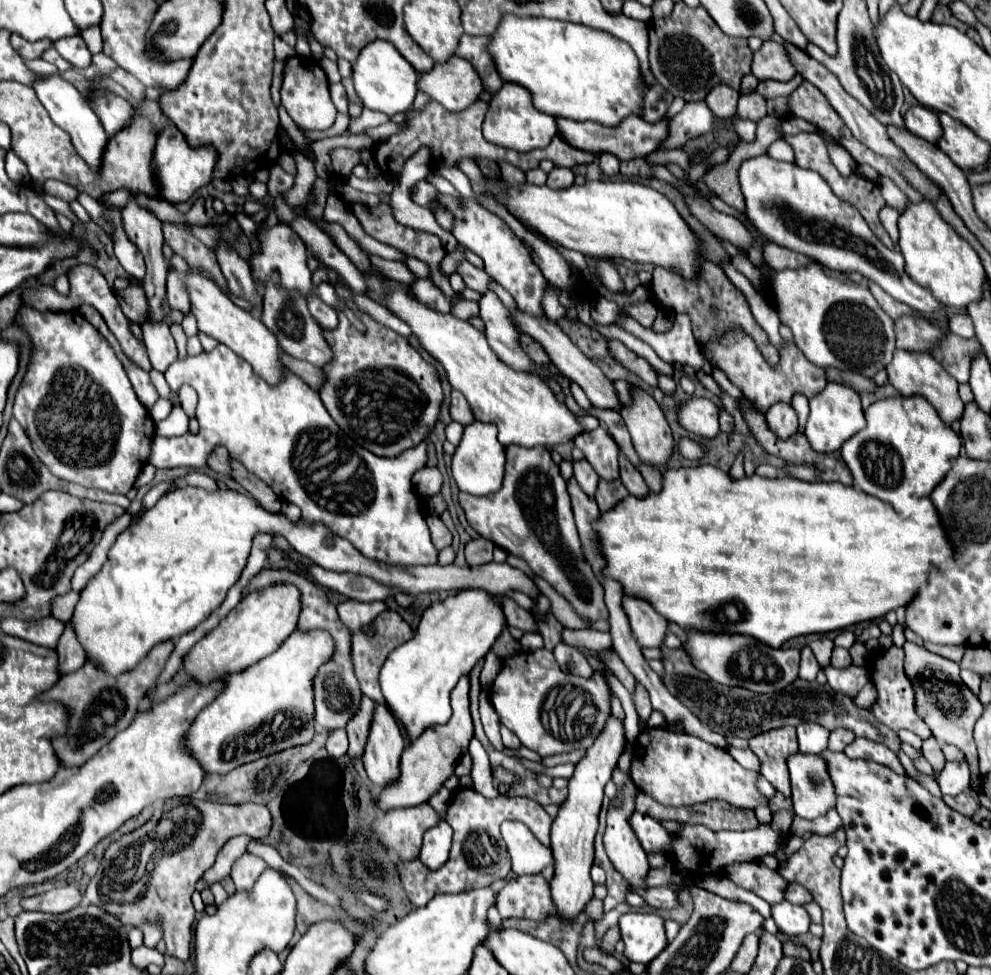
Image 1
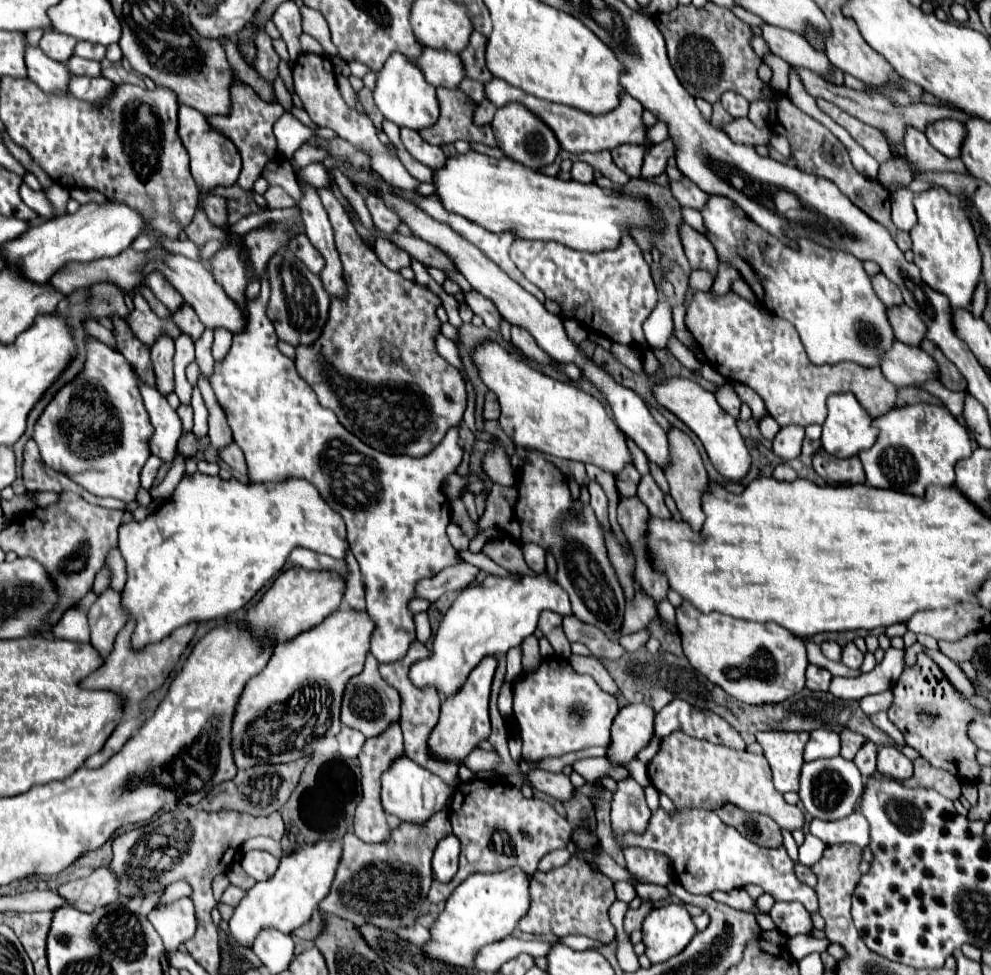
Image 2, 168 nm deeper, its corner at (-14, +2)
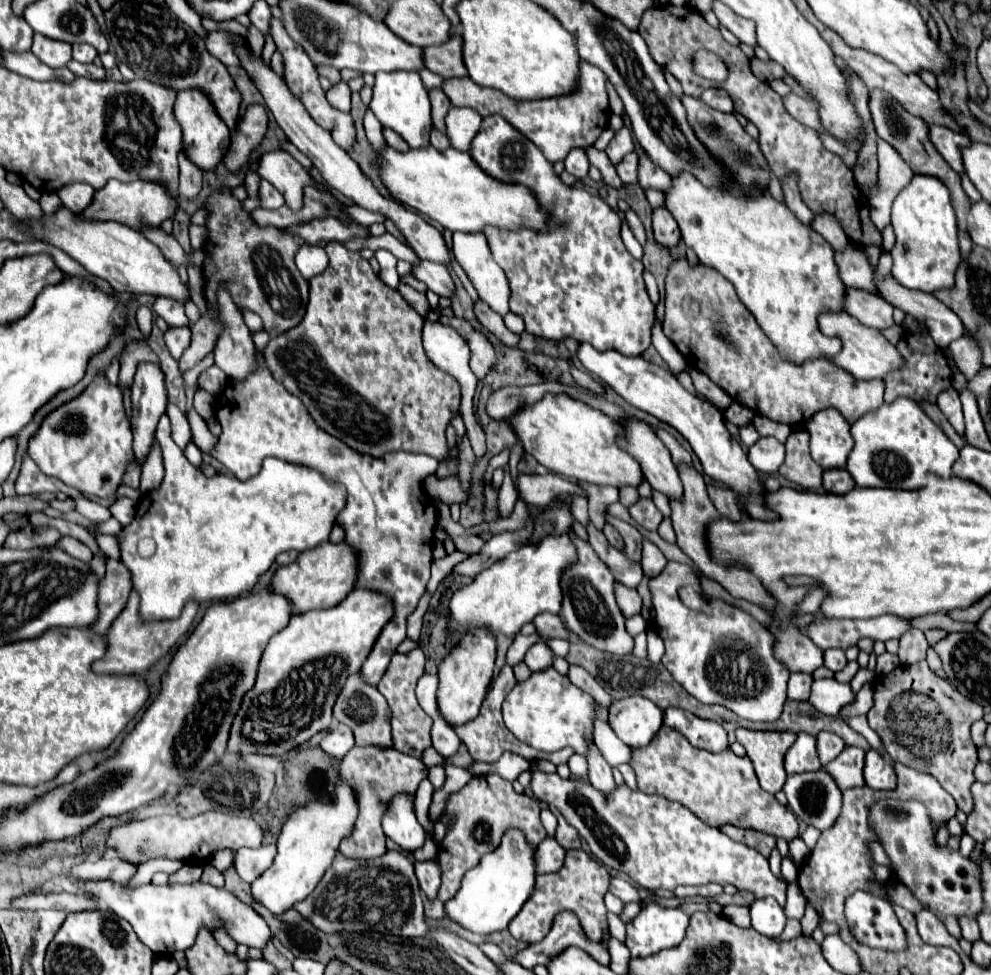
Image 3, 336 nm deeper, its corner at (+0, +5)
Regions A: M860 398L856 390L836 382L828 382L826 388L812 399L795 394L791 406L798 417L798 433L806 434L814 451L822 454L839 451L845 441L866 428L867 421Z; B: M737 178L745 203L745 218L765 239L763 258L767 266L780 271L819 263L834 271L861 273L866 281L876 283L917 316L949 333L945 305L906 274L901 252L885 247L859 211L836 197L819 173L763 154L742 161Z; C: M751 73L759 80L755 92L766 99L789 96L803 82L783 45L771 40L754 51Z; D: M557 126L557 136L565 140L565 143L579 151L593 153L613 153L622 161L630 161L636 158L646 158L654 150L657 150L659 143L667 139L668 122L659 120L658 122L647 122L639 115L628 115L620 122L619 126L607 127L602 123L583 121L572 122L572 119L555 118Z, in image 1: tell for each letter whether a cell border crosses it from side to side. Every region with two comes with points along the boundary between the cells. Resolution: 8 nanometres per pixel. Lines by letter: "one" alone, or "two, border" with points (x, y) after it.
A: two, border (809, 399), (809, 411), (804, 426), (805, 433)
B: two, border (765, 242), (773, 242), (796, 252), (801, 252), (817, 262)
C: two, border (796, 73), (791, 79), (786, 81), (773, 79), (759, 81)
D: one

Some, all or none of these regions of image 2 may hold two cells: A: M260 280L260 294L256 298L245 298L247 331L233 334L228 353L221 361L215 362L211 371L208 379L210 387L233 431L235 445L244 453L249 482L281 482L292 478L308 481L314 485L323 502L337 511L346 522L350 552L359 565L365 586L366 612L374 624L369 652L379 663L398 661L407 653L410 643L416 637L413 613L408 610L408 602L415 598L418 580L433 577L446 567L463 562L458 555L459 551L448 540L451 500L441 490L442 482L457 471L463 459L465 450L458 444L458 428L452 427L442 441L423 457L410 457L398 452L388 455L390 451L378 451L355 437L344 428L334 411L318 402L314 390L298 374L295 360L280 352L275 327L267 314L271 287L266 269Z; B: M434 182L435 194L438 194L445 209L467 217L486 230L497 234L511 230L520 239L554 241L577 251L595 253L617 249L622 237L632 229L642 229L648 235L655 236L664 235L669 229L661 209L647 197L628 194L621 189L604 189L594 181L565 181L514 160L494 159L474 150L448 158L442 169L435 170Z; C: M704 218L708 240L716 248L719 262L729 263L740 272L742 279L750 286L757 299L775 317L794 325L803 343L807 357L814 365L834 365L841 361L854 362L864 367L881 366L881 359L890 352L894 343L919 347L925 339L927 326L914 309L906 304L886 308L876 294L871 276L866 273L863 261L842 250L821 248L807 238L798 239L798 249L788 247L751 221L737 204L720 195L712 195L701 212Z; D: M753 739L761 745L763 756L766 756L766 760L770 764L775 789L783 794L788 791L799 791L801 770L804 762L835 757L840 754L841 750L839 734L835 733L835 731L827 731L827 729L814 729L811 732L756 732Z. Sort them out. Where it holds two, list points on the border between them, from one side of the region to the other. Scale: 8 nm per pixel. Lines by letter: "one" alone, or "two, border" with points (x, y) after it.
A: one
B: one
C: two, border (887, 308), (887, 316), (898, 341)
D: two, border (809, 732), (808, 740), (803, 750), (805, 761)

